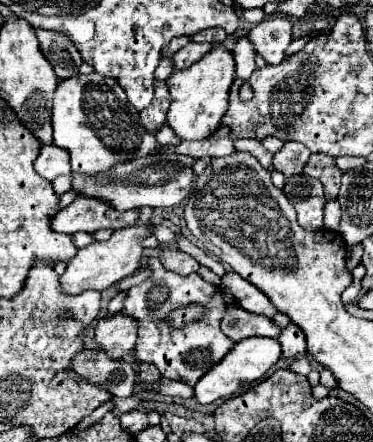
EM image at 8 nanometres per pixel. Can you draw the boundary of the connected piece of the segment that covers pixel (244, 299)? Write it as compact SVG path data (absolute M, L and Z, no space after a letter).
M227 272L227 276L223 278L223 284L233 292L237 306L241 306L243 310L251 314L263 314L267 318L273 318L277 314L275 306L267 300L267 296L259 288L251 286L247 280L239 278L239 274Z

